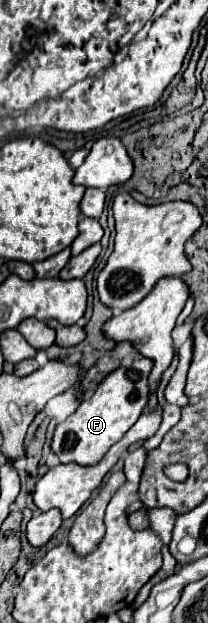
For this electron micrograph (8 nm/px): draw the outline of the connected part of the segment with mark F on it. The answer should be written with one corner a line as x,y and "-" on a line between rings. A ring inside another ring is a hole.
137,358
131,366
119,366
97,386
91,398
81,400
79,408
65,422
57,424
51,450
63,464
75,462
81,466
97,464
103,454
113,446
139,418
149,398
149,374
153,362
149,358

